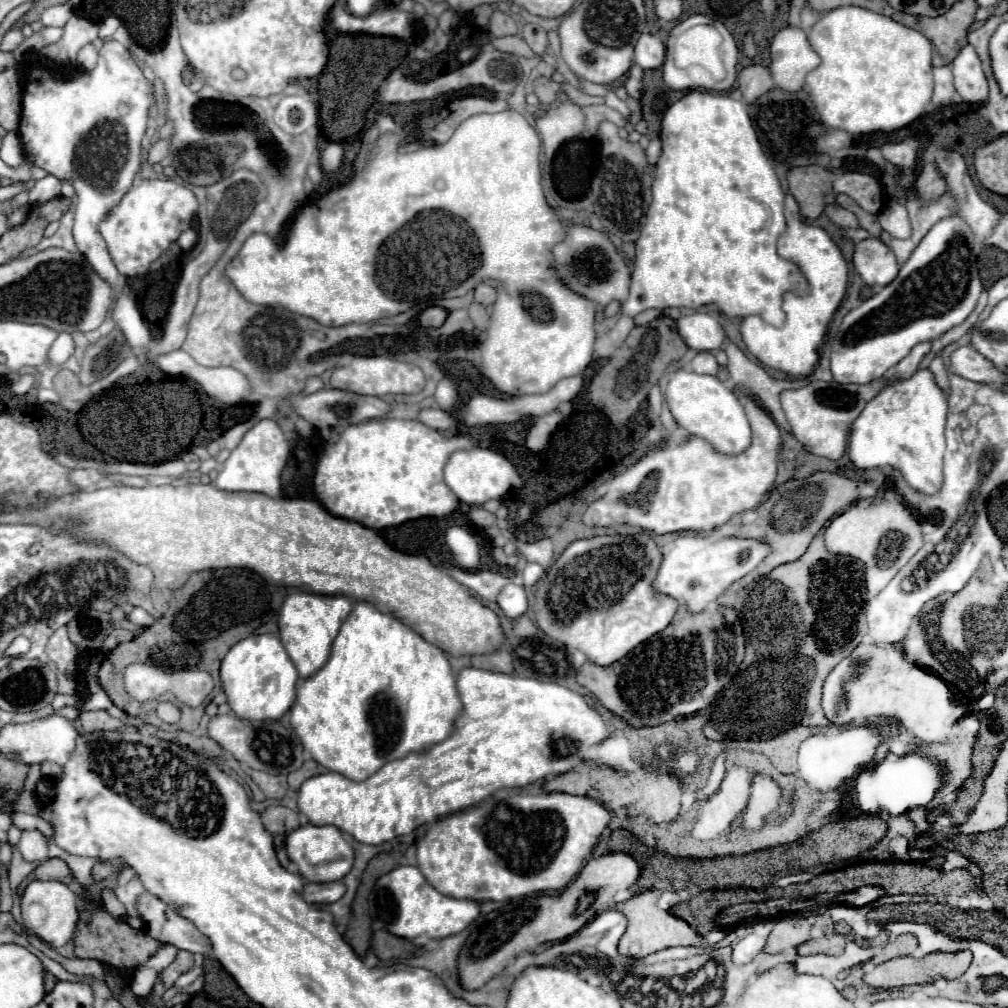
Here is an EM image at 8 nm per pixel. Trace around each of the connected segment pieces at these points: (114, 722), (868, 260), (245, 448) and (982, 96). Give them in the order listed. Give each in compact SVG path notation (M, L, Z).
M84 711L80 715L84 729L88 731L104 731L104 729L118 729L124 725L120 719L112 719L106 711Z
M874 237L856 243L854 269L868 287L886 287L898 275L894 253Z
M264 419L258 425L254 425L240 441L240 445L230 453L230 457L224 461L222 471L216 477L216 487L224 491L256 491L264 493L268 497L278 497L282 483L280 473L286 465L286 459L290 455L290 445L274 419Z
M966 45L952 61L954 87L964 103L984 103L988 97L988 83L980 67L980 59L972 45Z

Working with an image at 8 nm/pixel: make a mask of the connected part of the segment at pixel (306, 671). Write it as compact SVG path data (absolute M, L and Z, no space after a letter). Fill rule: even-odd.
M290 593L284 599L284 605L278 613L280 641L284 643L290 659L294 661L300 677L310 677L326 665L326 657L330 657L330 641L338 635L342 621L350 615L352 601L348 597L328 597L328 595L310 595L310 593Z

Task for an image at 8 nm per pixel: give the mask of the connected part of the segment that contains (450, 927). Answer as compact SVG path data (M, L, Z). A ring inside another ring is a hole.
M396 867L394 871L382 875L368 899L370 917L380 923L382 929L392 935L414 939L426 935L430 939L444 939L464 931L480 913L476 901L454 899L438 893L420 873L418 867Z

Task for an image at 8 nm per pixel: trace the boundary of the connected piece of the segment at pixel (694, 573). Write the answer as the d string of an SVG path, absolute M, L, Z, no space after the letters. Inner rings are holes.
M708 535L678 537L670 549L664 551L658 577L654 579L654 589L678 599L680 605L690 613L702 613L710 603L714 603L734 581L746 577L756 565L768 555L770 547L754 539L722 537L712 539Z

